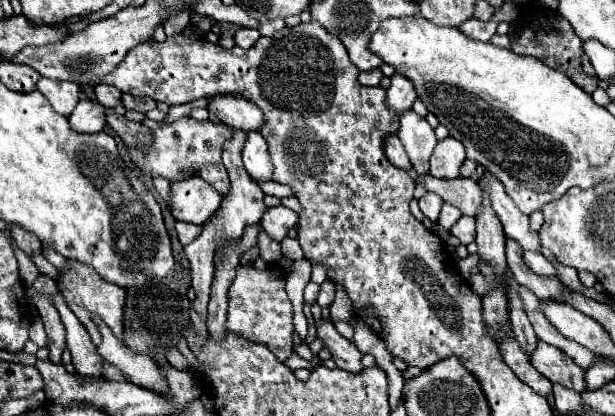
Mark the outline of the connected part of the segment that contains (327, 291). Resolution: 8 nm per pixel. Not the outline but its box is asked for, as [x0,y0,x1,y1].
[317,281,335,307]

